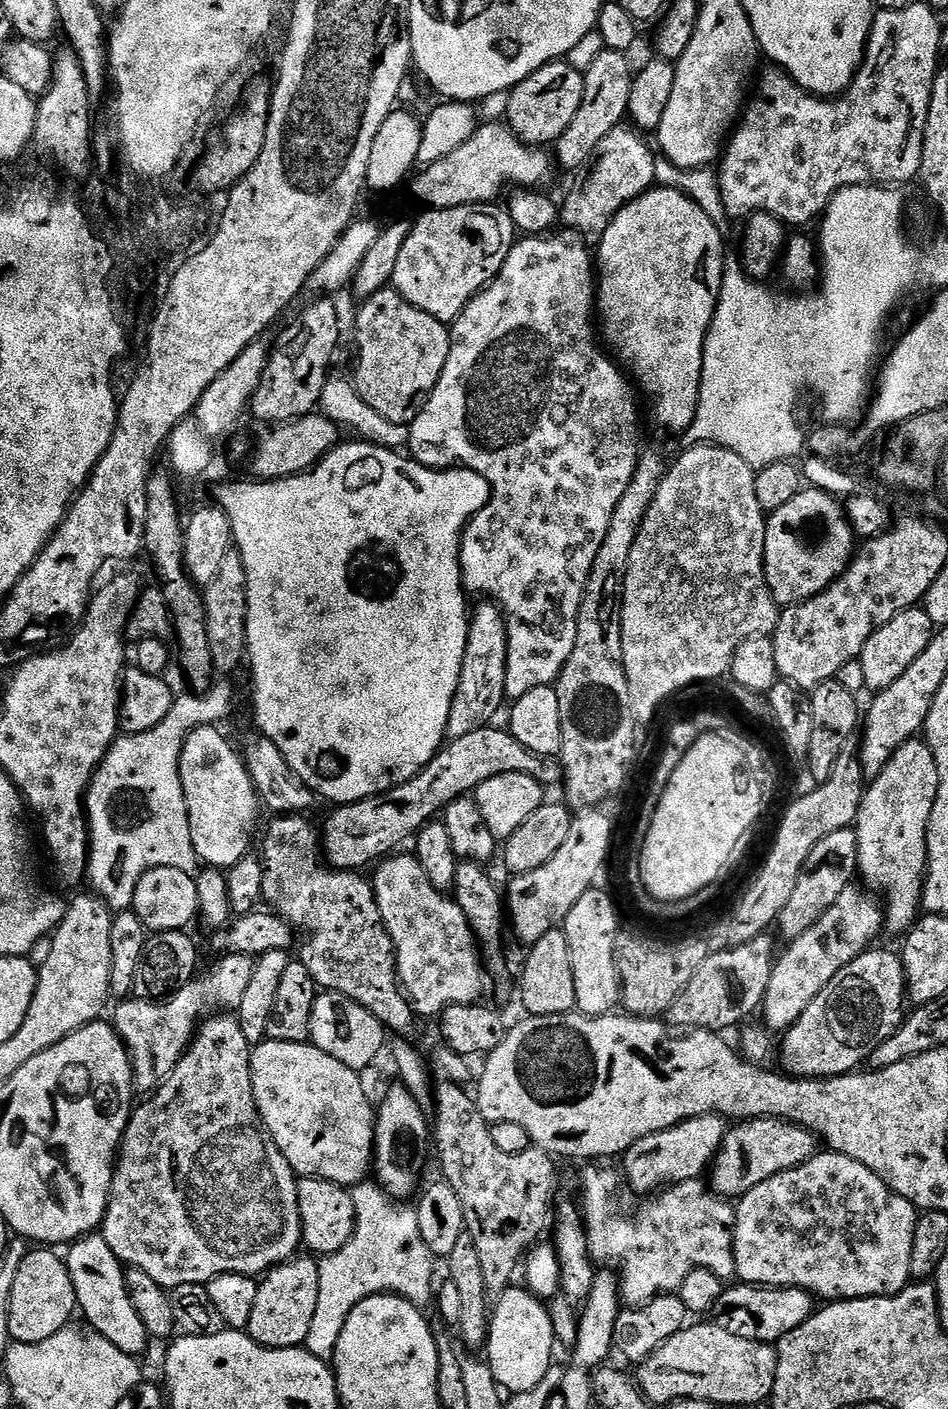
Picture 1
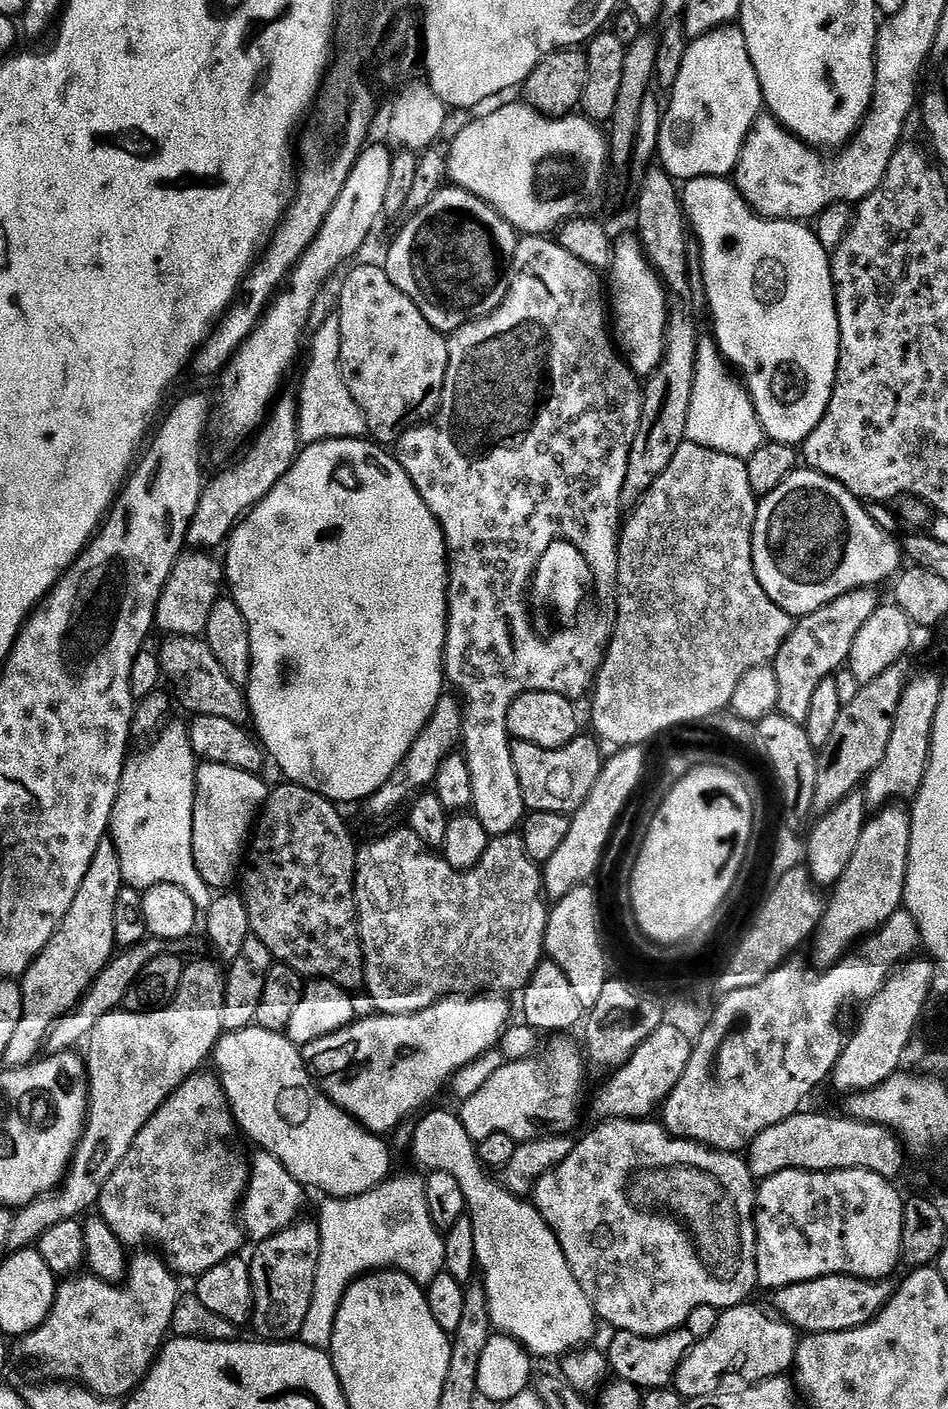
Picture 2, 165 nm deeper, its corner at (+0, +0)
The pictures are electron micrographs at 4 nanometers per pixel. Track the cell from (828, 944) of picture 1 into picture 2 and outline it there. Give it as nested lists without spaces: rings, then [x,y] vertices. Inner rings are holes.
[[[888,804],[865,823],[858,847],[843,876],[835,883],[824,916],[814,933],[815,965],[831,967],[864,937],[871,935],[903,907],[908,873],[911,811],[902,804]]]

